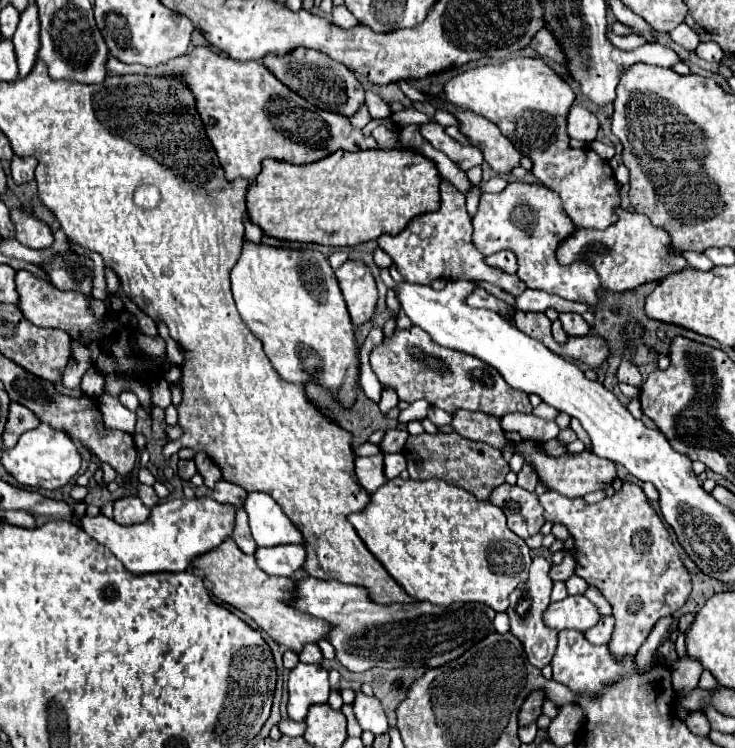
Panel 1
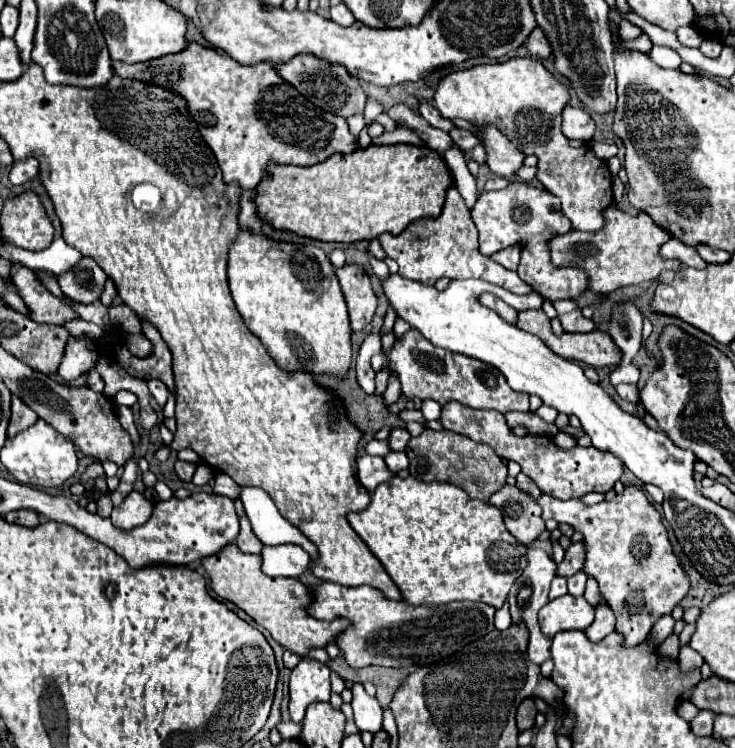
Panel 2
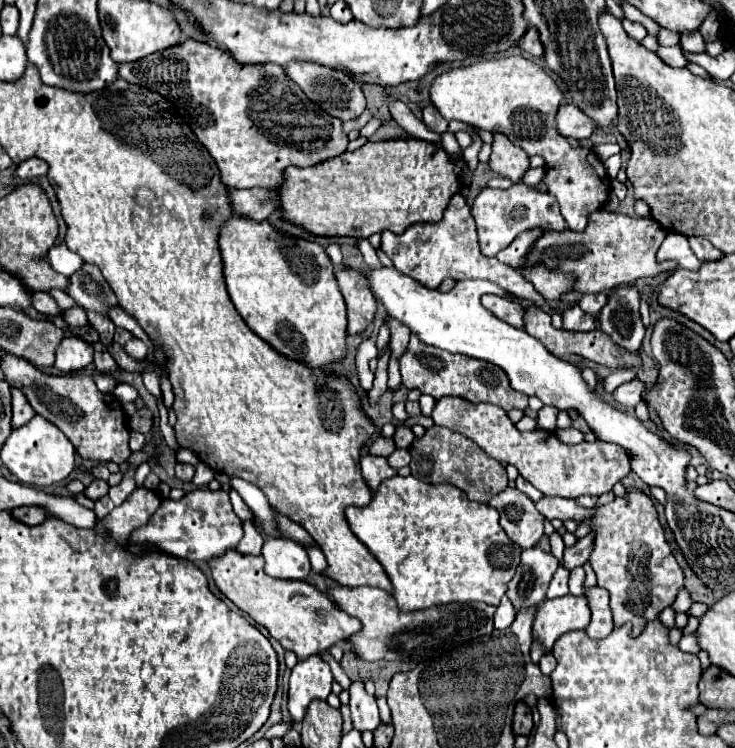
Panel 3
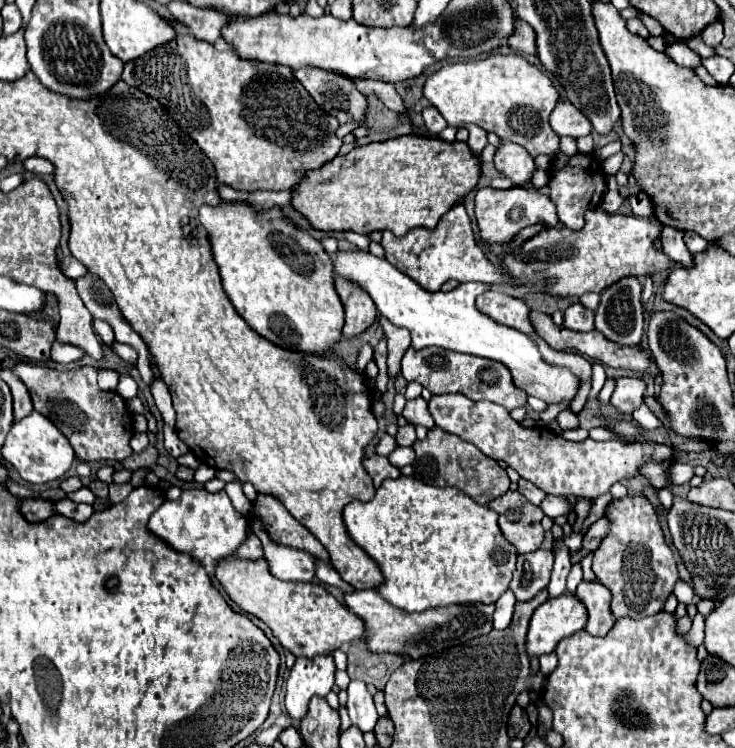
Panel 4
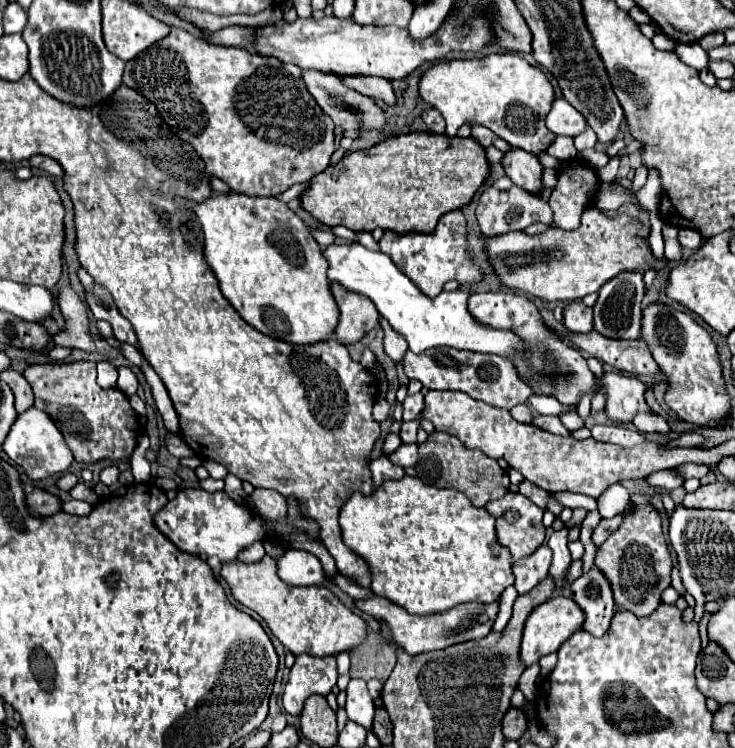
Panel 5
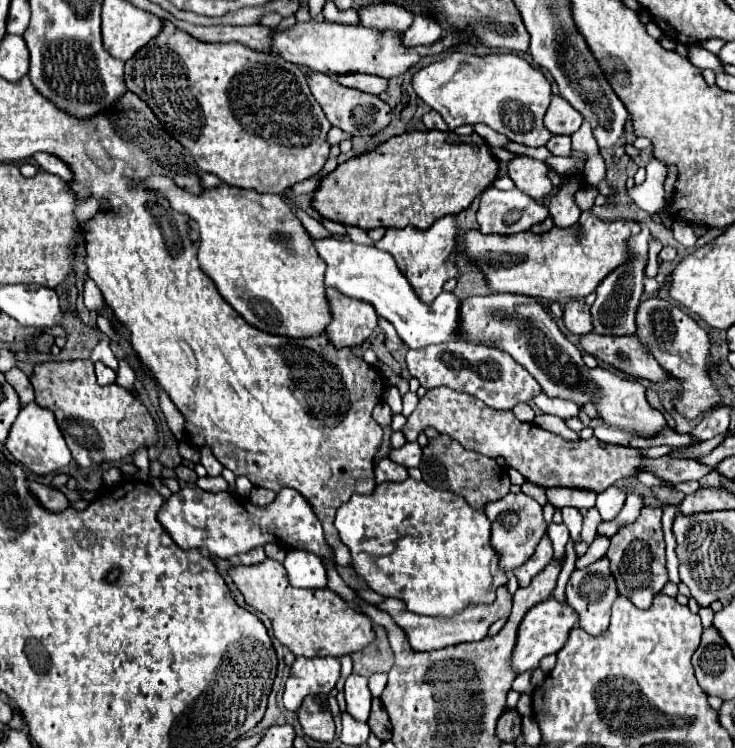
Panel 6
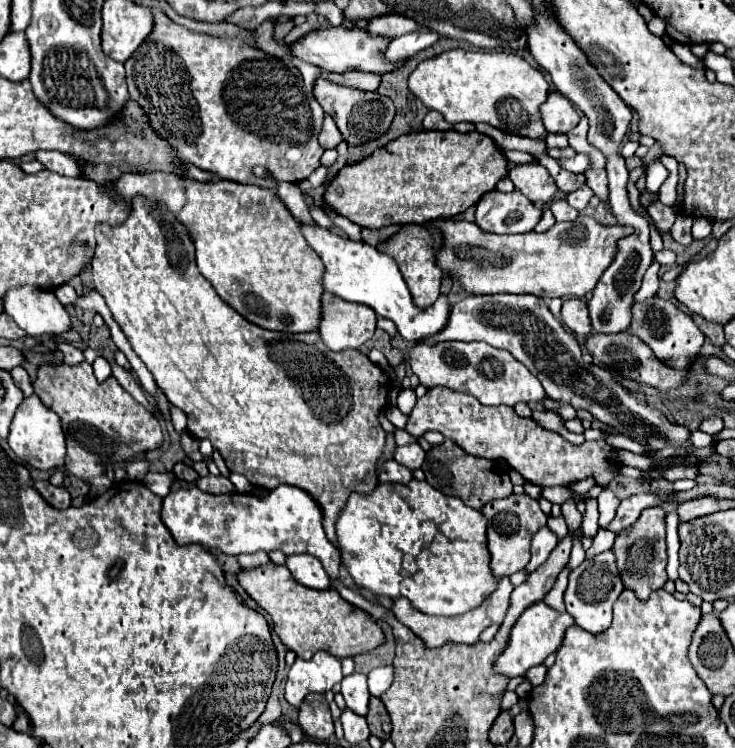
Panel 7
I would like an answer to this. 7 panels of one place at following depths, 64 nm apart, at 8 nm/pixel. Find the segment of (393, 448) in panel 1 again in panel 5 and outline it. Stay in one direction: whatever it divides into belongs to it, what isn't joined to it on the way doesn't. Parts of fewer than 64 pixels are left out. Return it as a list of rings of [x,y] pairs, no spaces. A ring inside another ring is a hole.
[[[402,422],[402,428],[400,428],[400,440],[402,444],[412,444],[416,442],[416,430],[418,430],[418,422]]]

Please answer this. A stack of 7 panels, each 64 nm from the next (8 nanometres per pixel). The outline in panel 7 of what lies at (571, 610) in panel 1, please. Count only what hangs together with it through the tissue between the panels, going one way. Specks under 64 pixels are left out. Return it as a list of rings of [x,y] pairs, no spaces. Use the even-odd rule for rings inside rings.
[[[546,602],[532,604],[530,608],[526,608],[522,612],[522,616],[518,618],[518,622],[514,624],[508,648],[504,650],[504,654],[494,664],[496,672],[514,678],[514,676],[526,674],[532,666],[542,664],[546,656],[550,656],[552,652],[556,652],[560,648],[560,644],[564,640],[564,632],[572,624],[574,624],[574,620],[572,620],[572,616],[568,612],[558,612],[558,610],[550,608]]]

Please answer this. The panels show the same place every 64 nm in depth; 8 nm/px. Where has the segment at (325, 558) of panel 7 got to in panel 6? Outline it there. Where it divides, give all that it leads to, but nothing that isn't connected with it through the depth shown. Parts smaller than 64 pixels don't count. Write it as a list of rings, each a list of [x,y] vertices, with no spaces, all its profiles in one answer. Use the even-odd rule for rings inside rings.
[[[198,486],[182,488],[164,502],[164,506],[158,512],[158,520],[182,550],[206,548],[210,556],[218,556],[222,560],[230,560],[256,546],[274,542],[278,546],[284,546],[286,550],[300,548],[316,552],[316,556],[320,556],[322,560],[334,562],[332,550],[324,540],[320,520],[312,512],[310,504],[296,490],[290,488],[280,490],[276,500],[268,508],[258,508],[250,500],[246,504],[244,500],[228,492],[212,494]]]

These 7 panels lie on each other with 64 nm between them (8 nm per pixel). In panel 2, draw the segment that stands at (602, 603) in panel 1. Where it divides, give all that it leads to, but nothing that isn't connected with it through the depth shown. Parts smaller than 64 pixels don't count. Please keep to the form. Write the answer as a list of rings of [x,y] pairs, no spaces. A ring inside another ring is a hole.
[[[588,577],[587,579],[586,590],[583,596],[593,606],[599,603],[607,604],[606,600],[600,594],[598,583],[592,577]]]

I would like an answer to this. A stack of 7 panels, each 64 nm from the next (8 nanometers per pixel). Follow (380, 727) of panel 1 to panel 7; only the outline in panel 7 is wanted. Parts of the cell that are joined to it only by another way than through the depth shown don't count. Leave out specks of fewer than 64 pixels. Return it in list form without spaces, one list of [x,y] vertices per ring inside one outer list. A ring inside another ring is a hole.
[[[350,674],[342,680],[342,696],[346,700],[346,706],[356,712],[358,716],[366,716],[368,714],[368,700],[370,700],[370,692],[368,692],[368,684],[366,684],[366,676],[364,674]]]

